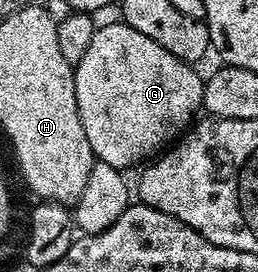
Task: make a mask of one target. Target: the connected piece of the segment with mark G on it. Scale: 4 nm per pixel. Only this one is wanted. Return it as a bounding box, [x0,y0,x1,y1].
[73,22,204,170]

